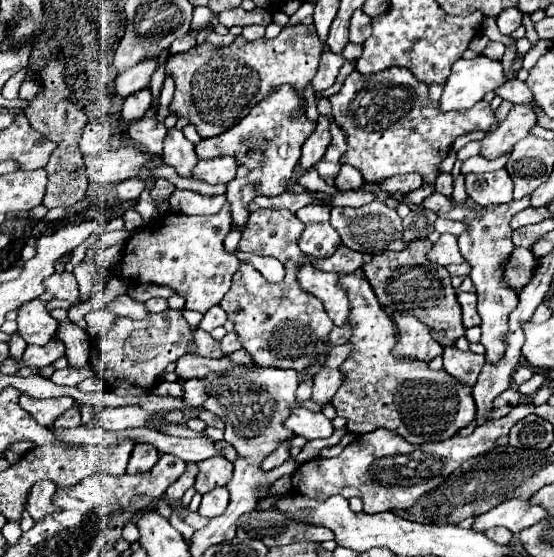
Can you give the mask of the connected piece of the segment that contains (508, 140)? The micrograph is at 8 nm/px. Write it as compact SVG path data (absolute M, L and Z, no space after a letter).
M514 104L506 120L490 136L482 140L482 156L488 160L494 160L502 154L508 154L518 140L530 134L534 126L536 126L534 106Z

